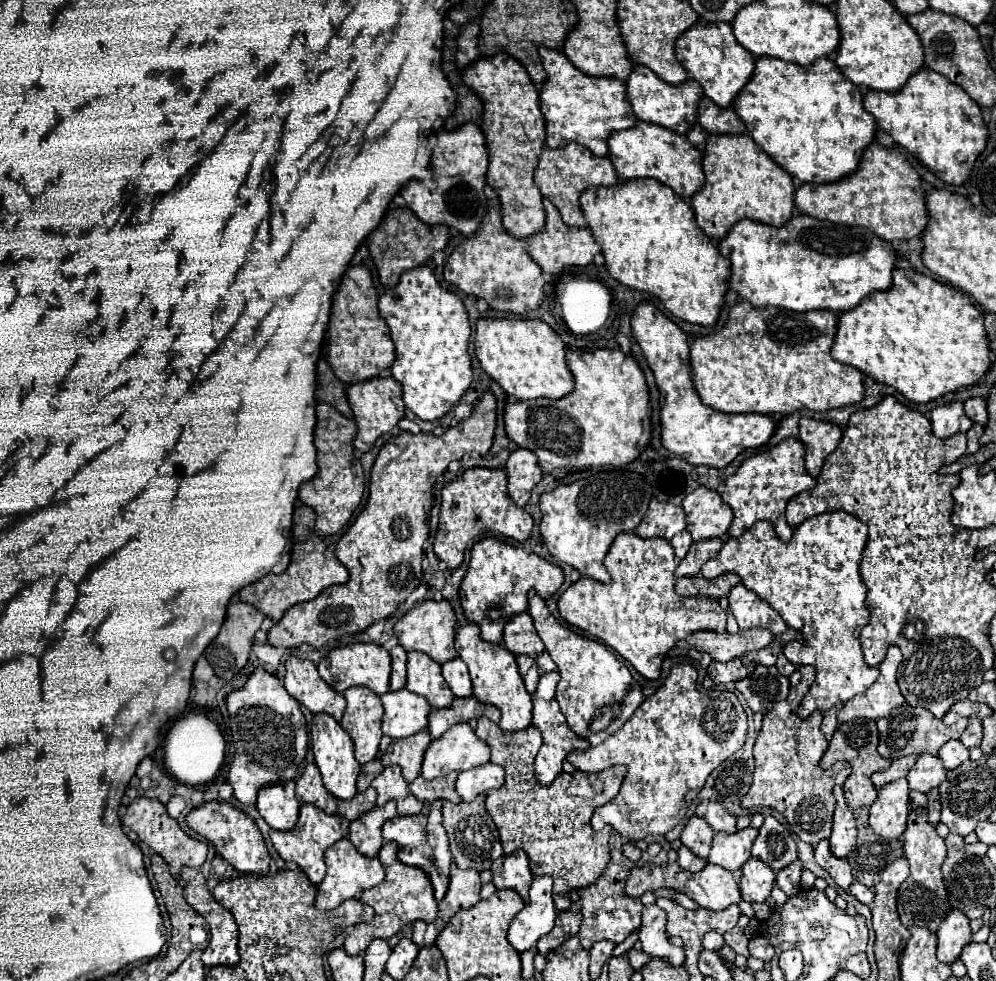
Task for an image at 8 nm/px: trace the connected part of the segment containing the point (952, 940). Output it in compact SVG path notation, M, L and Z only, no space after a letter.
M953 910L937 930L937 960L943 964L953 964L963 946L971 942L969 920L963 912Z

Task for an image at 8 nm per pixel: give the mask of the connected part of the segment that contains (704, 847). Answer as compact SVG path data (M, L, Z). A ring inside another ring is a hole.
M693 816L683 834L681 834L681 842L699 858L707 858L709 856L709 850L711 850L711 840L713 840L713 830L711 826L703 820L703 818L697 818Z

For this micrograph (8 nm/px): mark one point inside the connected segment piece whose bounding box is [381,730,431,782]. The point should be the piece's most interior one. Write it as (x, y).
(408, 753)

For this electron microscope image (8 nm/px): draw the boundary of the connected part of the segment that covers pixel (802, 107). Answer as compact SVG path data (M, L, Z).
M759 58L749 84L741 90L733 104L735 112L743 118L747 134L791 176L809 184L827 184L853 174L859 166L863 150L875 140L877 122L863 108L863 92L847 80L839 66L829 58L819 58L811 66L799 66L777 58Z

